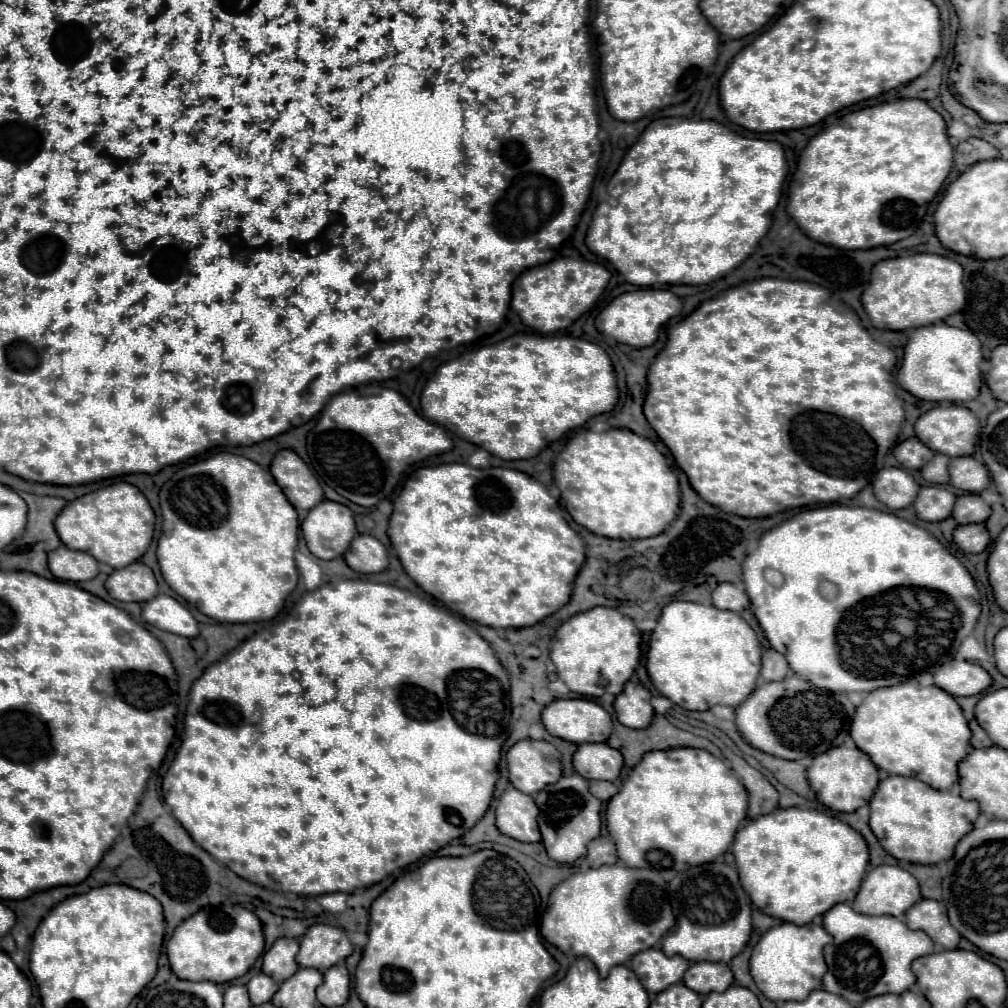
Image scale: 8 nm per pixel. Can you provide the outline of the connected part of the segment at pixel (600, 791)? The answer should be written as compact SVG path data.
M602 780L590 782L590 790L592 790L592 794L596 794L596 798L600 798L602 802L608 802L608 800L618 792L618 788L616 788L612 782L602 782Z

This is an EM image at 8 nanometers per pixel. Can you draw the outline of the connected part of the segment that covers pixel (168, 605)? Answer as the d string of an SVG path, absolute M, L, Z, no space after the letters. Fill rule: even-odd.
M166 594L148 600L142 608L142 618L160 630L186 638L196 638L200 632L194 616L176 598Z

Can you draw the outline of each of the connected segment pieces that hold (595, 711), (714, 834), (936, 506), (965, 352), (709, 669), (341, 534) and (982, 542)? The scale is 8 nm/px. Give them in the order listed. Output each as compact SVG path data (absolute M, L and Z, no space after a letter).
M588 698L550 702L542 710L542 722L552 736L574 744L606 742L612 734L610 714Z
M670 748L662 752L648 752L632 774L624 780L620 792L606 806L606 826L610 838L616 844L618 858L630 868L646 866L648 850L662 850L670 854L673 868L683 871L687 868L712 862L724 854L734 840L740 822L746 818L748 792L736 778L736 772L728 768L720 758L706 750L696 748Z
M926 486L926 488L920 488L914 508L916 508L916 514L920 520L940 522L940 520L950 518L954 500L956 500L956 496L952 492L948 492L946 488Z
M944 322L914 328L904 346L904 360L896 374L898 384L912 396L930 402L968 402L980 392L982 344L970 330L952 328Z
M670 602L652 632L646 668L656 690L686 710L708 710L714 704L734 708L756 688L760 654L756 632L740 614L696 602Z
M322 500L302 522L302 536L308 550L322 560L334 560L346 552L356 534L354 514L348 506Z
M966 524L966 526L958 526L954 530L954 542L960 550L970 552L970 554L978 554L984 552L990 536L984 524Z

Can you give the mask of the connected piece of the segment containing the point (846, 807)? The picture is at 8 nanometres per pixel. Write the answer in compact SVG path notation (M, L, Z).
M836 746L814 758L814 764L808 768L808 782L812 790L816 792L818 800L830 810L854 812L872 798L878 786L878 768L872 764L872 760L862 750L848 748L848 746Z

